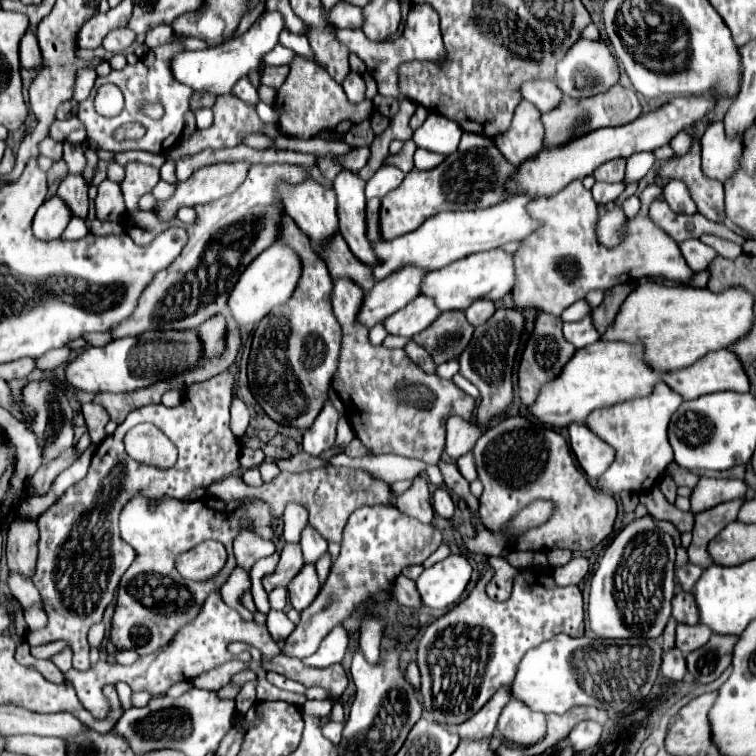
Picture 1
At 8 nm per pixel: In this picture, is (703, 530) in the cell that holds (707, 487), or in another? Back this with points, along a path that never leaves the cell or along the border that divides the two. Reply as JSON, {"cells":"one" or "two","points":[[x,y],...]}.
{"cells":"two","points":[[695,515],[704,512],[704,510],[709,510],[722,502],[729,502],[735,499],[744,500]]}

